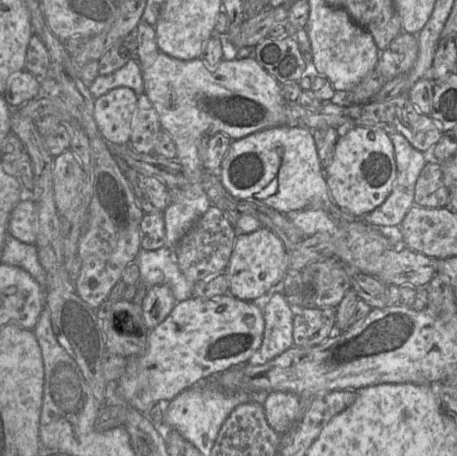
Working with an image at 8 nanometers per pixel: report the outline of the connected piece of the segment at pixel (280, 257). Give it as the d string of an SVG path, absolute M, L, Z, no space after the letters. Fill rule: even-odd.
M261 227L249 233L238 235L227 268L224 270L229 282L229 294L239 300L259 303L275 289L281 286L281 282L288 271L288 256L282 240L270 229Z

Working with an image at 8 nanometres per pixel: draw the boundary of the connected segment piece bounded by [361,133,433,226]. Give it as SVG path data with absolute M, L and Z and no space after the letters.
M399 133L389 134L394 146L397 174L392 190L385 201L361 219L373 226L399 226L414 204L417 178L429 159L429 154L419 151Z

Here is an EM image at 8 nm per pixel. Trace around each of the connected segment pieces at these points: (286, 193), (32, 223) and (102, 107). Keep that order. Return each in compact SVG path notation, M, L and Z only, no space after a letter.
M274 126L233 140L225 154L219 175L222 185L235 198L263 204L283 214L310 207L324 209L334 220L354 221L357 217L349 215L332 200L321 166L312 130L298 126Z
M22 199L13 208L8 233L26 244L36 244L37 205L33 200Z
M117 87L94 99L94 120L107 143L129 143L137 98L132 89Z

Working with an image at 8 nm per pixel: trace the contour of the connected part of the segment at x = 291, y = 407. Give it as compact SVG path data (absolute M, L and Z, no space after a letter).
M269 392L263 406L269 426L280 435L301 417L300 396L291 392Z

